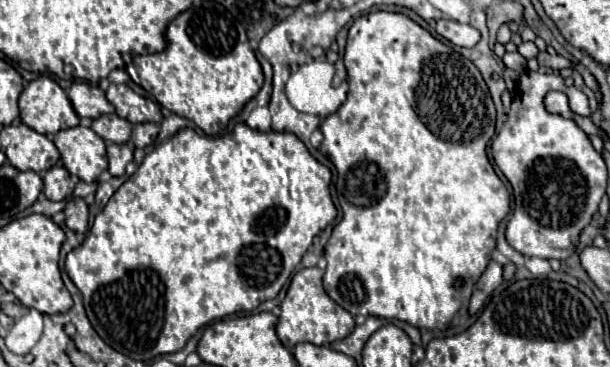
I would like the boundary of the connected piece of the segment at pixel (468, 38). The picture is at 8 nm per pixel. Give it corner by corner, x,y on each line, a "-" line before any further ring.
440,19
436,23
436,31
438,31
438,35
442,35
444,39
448,39
450,43
454,43
458,47
474,47
480,41
478,29
474,29
472,25
458,23
458,21

